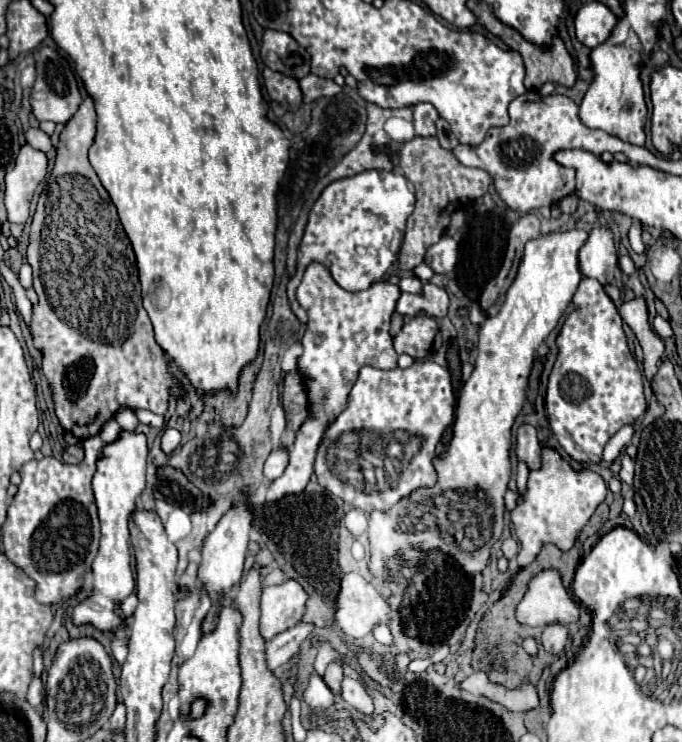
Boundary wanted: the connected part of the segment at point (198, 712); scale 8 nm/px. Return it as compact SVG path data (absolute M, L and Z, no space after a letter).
M197 698L197 700L193 700L191 702L191 708L189 708L189 712L187 712L187 716L189 718L201 718L203 714L205 714L205 710L207 710L207 700L205 698Z

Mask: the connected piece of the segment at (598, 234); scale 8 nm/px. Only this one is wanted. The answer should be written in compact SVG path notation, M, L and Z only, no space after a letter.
M597 226L591 230L589 240L579 250L579 268L583 276L597 278L601 284L613 280L613 274L617 270L617 250L607 226Z

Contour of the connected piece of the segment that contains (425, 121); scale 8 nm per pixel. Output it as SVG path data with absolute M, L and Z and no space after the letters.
M417 104L413 108L413 124L417 136L433 136L437 120L439 120L439 112L431 104Z

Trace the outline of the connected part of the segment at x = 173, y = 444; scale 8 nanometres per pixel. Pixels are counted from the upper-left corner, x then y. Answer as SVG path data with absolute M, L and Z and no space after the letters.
M165 428L161 436L161 448L165 454L171 454L177 448L177 430L175 428Z

